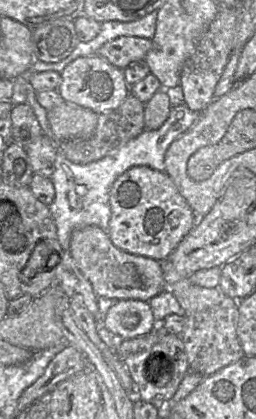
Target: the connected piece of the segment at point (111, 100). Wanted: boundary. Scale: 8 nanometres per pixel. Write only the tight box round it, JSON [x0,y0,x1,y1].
[58,53,130,115]

